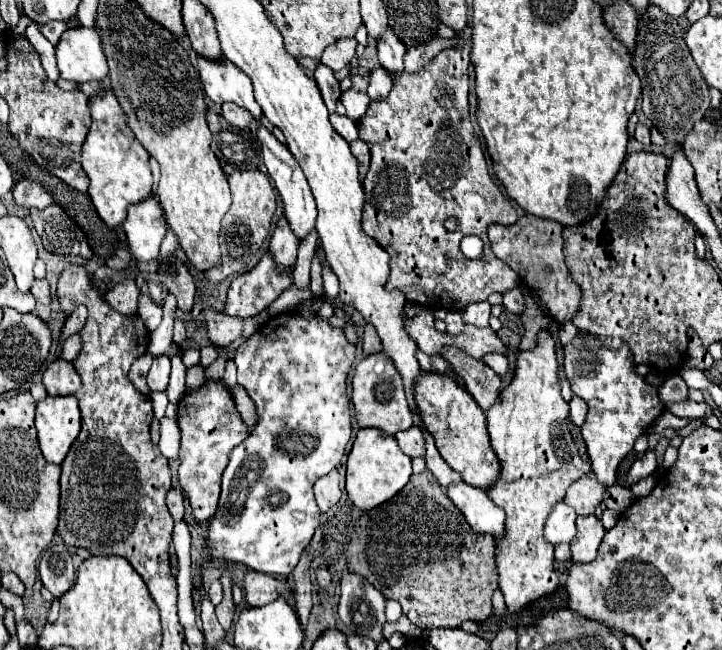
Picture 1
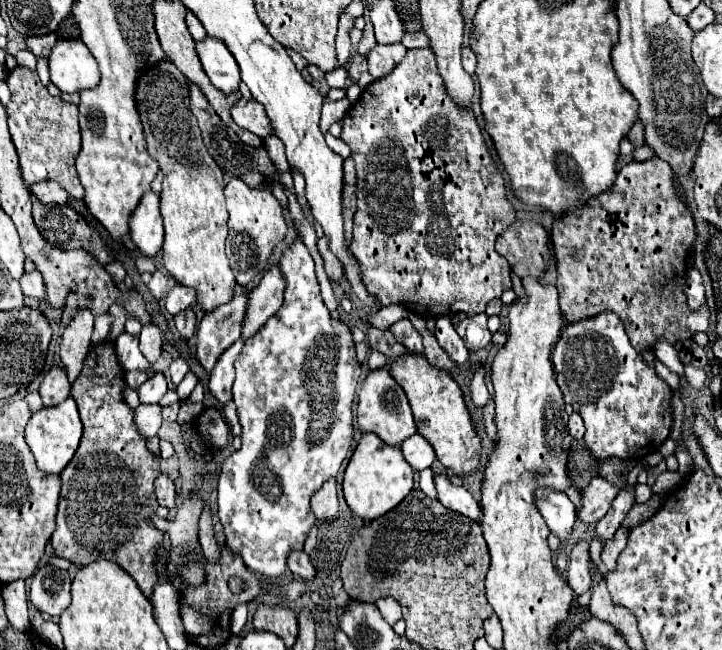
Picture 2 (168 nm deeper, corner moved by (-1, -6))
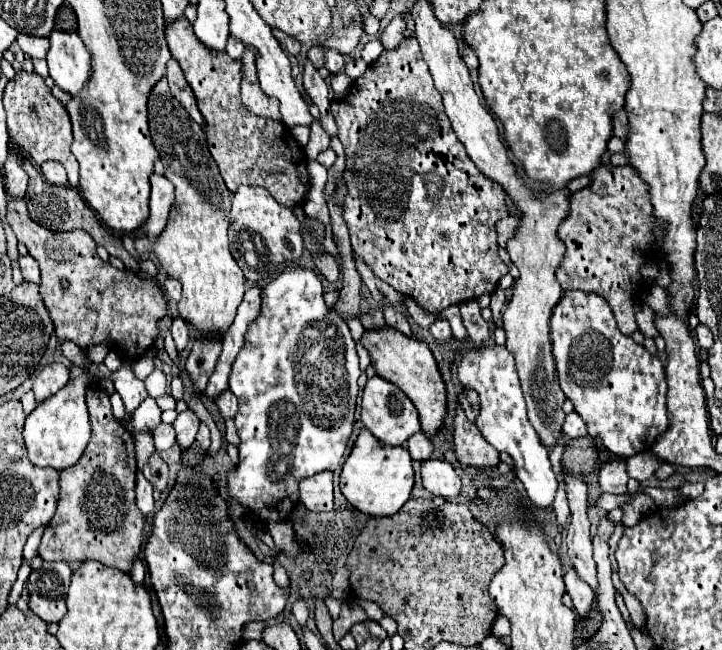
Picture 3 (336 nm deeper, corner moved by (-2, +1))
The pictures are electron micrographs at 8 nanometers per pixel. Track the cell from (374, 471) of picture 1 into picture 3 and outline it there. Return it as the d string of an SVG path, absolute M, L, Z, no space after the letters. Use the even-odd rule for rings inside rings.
M361 429L351 455L347 457L341 471L341 493L345 499L365 515L387 517L395 515L403 503L411 497L413 489L413 467L405 447L389 447L381 443L369 429Z

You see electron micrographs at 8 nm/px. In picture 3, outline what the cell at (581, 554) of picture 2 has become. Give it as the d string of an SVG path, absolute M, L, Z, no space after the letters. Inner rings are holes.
M573 567L565 573L565 587L567 587L567 593L571 595L571 599L575 603L577 615L585 617L587 611L591 609L593 599L595 599L593 589L585 581L581 581L581 577L577 577L577 571Z

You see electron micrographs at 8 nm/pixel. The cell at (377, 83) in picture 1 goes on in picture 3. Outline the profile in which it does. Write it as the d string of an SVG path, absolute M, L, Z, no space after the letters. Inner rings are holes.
M397 15L379 35L379 41L381 41L383 49L395 49L405 39L403 31L405 31L405 21L401 19L401 15Z

